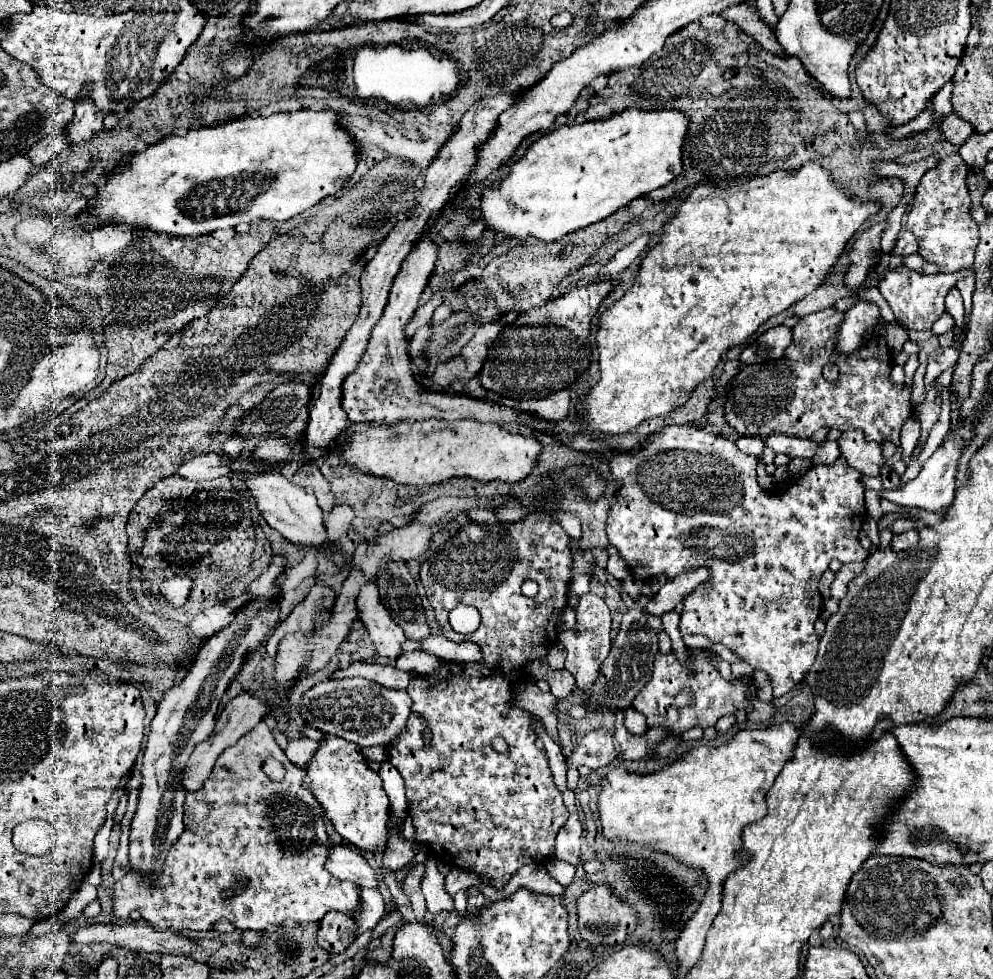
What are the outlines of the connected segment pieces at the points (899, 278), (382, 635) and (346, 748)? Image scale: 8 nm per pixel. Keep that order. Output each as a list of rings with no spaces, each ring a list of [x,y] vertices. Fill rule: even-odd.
[[[905,264],[887,270],[887,274],[883,276],[883,280],[879,282],[879,292],[883,294],[883,298],[889,302],[897,322],[909,330],[929,330],[933,326],[935,320],[941,318],[941,314],[945,312],[945,304],[943,298],[945,294],[955,286],[955,282],[959,279],[973,276],[975,274],[973,267],[954,273],[937,273],[927,276],[927,274],[919,274],[915,270],[909,270]]]
[[[365,582],[361,586],[355,606],[359,610],[359,620],[365,624],[369,638],[377,648],[377,654],[397,660],[401,654],[401,642],[407,638],[403,636],[403,630],[393,624],[387,608],[381,604],[377,586],[373,582]]]
[[[325,736],[315,756],[305,766],[305,772],[303,788],[323,806],[335,832],[359,850],[385,852],[389,840],[389,798],[381,786],[379,774],[369,768],[361,748],[339,736]]]

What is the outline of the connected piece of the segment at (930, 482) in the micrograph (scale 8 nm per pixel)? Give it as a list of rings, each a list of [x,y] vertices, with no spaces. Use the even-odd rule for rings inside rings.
[[[971,420],[959,422],[959,426],[955,428],[955,434],[951,434],[943,440],[943,444],[937,448],[937,452],[923,464],[923,468],[915,480],[911,480],[901,490],[879,490],[881,498],[887,498],[899,506],[917,508],[917,510],[935,512],[935,514],[949,508],[955,498],[955,464],[959,462],[959,452],[963,452],[963,444],[967,444],[967,440],[971,440]]]

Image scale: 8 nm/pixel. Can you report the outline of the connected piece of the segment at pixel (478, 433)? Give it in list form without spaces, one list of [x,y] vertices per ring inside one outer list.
[[[439,418],[421,422],[403,420],[393,428],[357,424],[341,434],[337,442],[339,446],[333,452],[341,454],[347,464],[381,478],[389,478],[397,484],[419,488],[465,476],[477,482],[519,482],[535,470],[537,456],[543,448],[533,436],[513,434],[499,424],[479,424],[475,420],[447,422]]]

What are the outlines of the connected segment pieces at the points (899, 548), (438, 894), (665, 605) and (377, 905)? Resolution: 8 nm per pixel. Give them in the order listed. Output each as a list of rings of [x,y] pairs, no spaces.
[[[909,530],[909,532],[905,532],[905,534],[895,536],[895,538],[893,538],[893,542],[891,542],[891,546],[893,546],[893,550],[895,550],[895,552],[903,552],[903,550],[913,548],[913,546],[917,544],[917,540],[919,540],[917,532],[915,532],[915,530]]]
[[[431,856],[427,862],[427,870],[421,882],[425,900],[427,900],[427,910],[431,914],[439,914],[439,912],[455,912],[455,904],[453,898],[447,894],[445,890],[445,876],[437,870],[435,858]]]
[[[697,568],[697,572],[685,572],[683,576],[677,576],[675,580],[669,580],[655,596],[653,600],[647,602],[645,612],[653,614],[653,616],[663,616],[665,612],[671,612],[681,600],[683,594],[695,590],[701,582],[705,582],[709,578],[707,568]]]
[[[361,888],[359,890],[359,906],[351,914],[351,918],[357,924],[357,936],[371,930],[373,926],[377,926],[383,916],[385,916],[385,910],[383,910],[381,894],[373,888]]]

